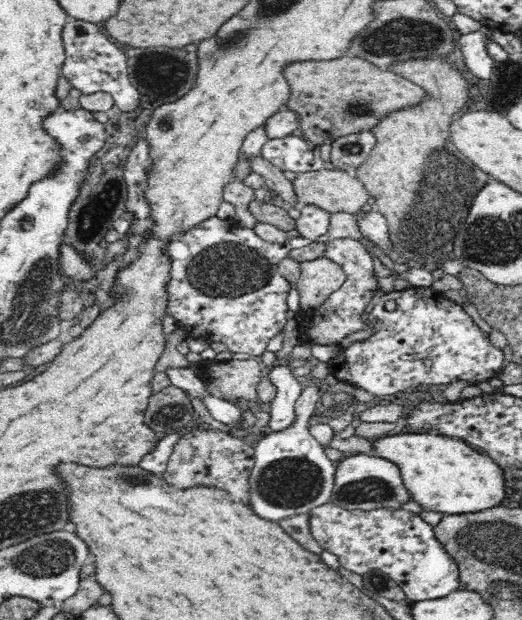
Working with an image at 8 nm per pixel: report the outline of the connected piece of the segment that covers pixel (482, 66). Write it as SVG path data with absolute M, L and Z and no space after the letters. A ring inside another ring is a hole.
M482 26L479 31L458 34L457 46L464 57L464 64L468 72L476 78L490 79L491 68L494 61L488 57L484 50L483 42L491 37L492 32Z

